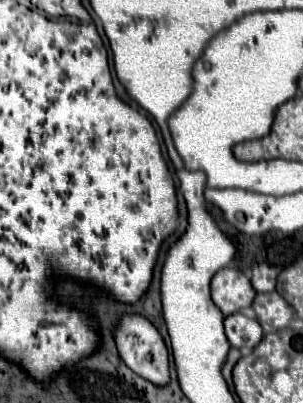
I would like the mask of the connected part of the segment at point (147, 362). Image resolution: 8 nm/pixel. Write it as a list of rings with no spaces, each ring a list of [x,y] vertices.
[[[123,316],[121,324],[115,332],[115,342],[119,348],[119,356],[135,374],[139,374],[141,378],[145,378],[157,386],[167,386],[171,382],[167,346],[163,342],[161,334],[157,332],[157,328],[149,320],[145,320],[143,316]]]

